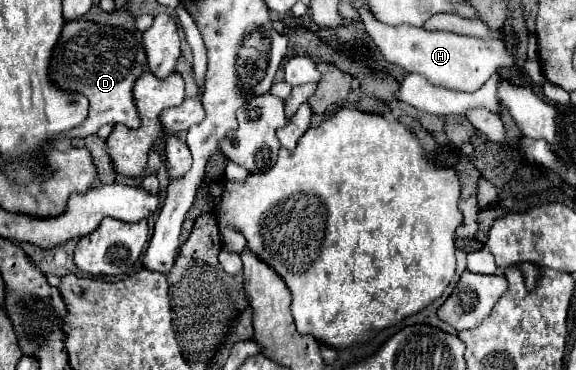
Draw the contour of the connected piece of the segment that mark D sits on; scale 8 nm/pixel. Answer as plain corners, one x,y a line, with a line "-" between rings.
70,21
64,25
62,37
54,49
54,59
50,67
52,81
58,83
66,91
78,91
90,99
90,113
88,121
82,123
82,127
76,127
74,131
68,131
60,137
56,137
52,143
64,139
64,137
88,137
96,133
102,125
126,125
130,129
140,127
138,109
134,103
132,87
134,81
144,73
146,67
146,51
142,47
140,35
116,27
116,25
100,25
94,21

